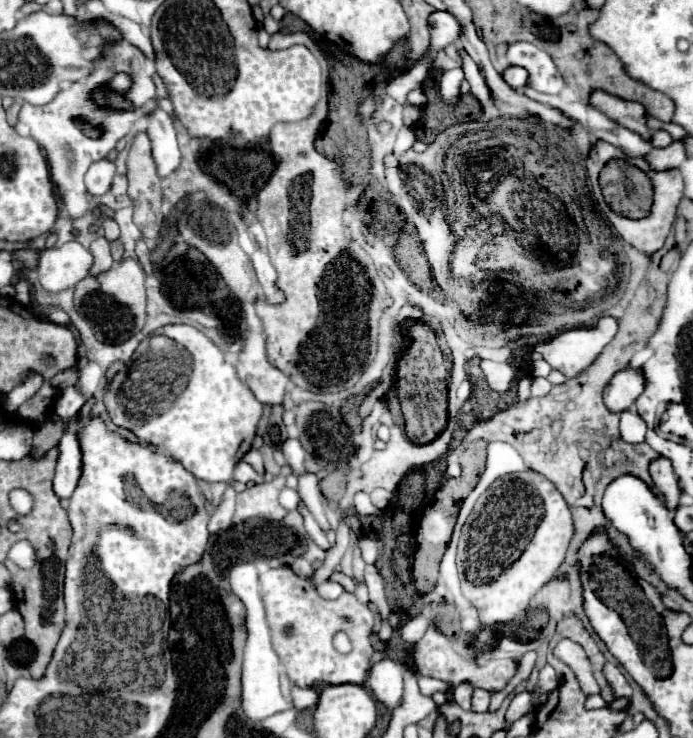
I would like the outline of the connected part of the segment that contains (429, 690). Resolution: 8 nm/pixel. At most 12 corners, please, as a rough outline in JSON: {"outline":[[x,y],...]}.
{"outline":[[425,676],[418,678],[421,693],[447,691],[446,682]]}

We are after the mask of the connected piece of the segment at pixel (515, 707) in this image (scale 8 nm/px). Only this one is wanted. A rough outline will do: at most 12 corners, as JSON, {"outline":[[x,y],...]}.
{"outline":[[531,692],[515,694],[505,718],[519,720],[531,710]]}

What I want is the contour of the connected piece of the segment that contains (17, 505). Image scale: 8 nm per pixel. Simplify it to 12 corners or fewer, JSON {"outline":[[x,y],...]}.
{"outline":[[12,490],[9,499],[17,514],[28,514],[33,498],[26,490]]}

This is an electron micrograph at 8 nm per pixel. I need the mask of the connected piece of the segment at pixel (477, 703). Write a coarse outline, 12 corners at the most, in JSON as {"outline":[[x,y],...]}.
{"outline":[[473,690],[473,710],[483,712],[489,706],[489,692]]}

